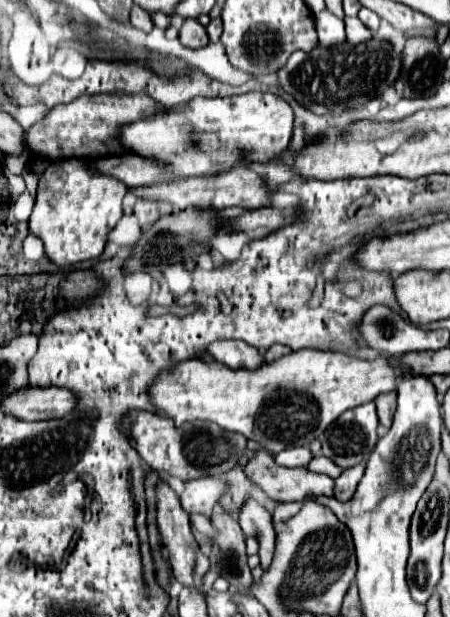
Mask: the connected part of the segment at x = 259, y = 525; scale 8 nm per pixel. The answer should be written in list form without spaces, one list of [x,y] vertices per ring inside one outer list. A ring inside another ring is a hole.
[[[248,499],[238,513],[238,519],[240,519],[240,527],[242,527],[244,535],[258,539],[260,565],[266,571],[270,567],[270,563],[274,559],[274,551],[276,551],[276,531],[272,525],[270,511],[264,509],[260,503],[256,503],[254,499]]]

